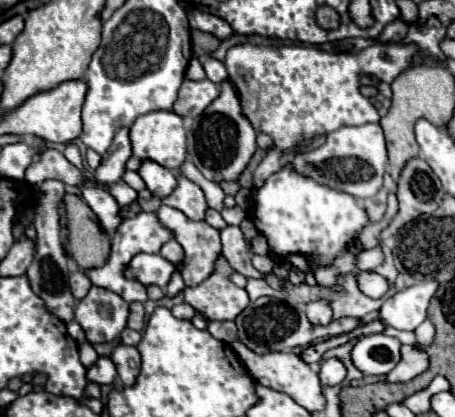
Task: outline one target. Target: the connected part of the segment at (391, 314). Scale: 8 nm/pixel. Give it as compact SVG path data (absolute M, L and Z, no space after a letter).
M424 281L394 293L380 307L380 319L400 331L414 331L424 319L430 299L438 289L438 281Z

